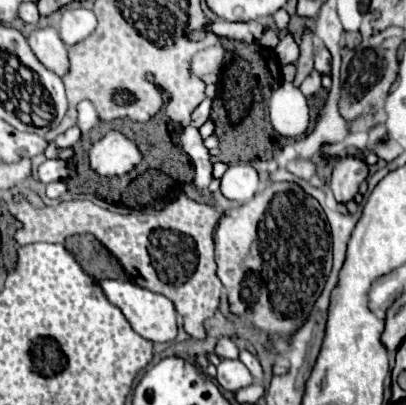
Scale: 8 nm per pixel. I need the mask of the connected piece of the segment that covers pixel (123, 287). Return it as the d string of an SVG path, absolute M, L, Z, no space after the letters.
M100 280L100 286L106 294L106 298L122 310L130 326L146 340L150 342L170 342L172 338L172 322L176 318L176 310L172 308L172 302L156 292L150 292L146 288L140 288L132 282L118 282L118 280Z

